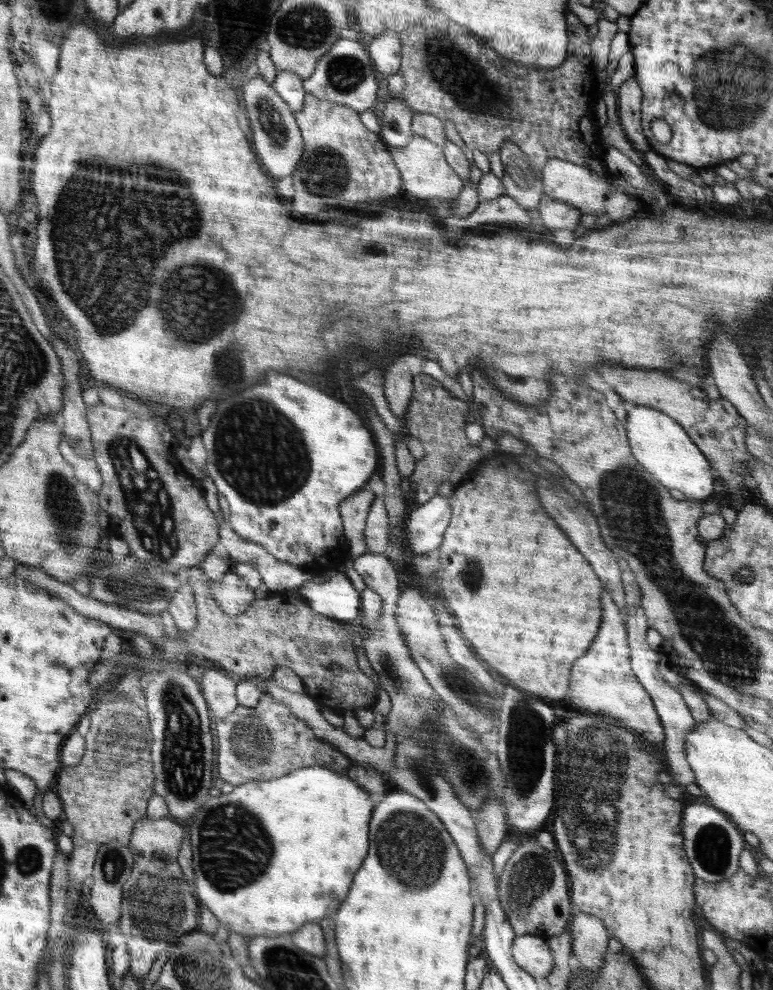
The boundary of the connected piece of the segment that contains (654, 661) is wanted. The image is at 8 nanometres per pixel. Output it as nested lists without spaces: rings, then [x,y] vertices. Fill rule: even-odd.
[[[618,558],[617,563],[621,570],[620,582],[622,582],[622,590],[624,590],[624,600],[626,600],[626,628],[631,654],[631,669],[637,676],[638,682],[647,690],[647,693],[653,700],[660,723],[662,724],[665,733],[663,744],[664,750],[666,750],[666,759],[664,761],[667,765],[667,771],[670,770],[673,782],[683,788],[695,782],[695,774],[688,764],[685,753],[685,738],[694,729],[695,721],[683,696],[662,678],[662,675],[657,669],[659,667],[660,655],[658,655],[658,652],[651,650],[646,642],[646,631],[649,626],[647,624],[646,614],[644,614],[641,606],[642,592],[636,581],[635,574],[624,559]]]

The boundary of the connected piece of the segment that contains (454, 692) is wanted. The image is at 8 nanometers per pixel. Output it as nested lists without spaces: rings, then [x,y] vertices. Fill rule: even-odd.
[[[408,588],[399,594],[394,614],[396,614],[396,626],[402,631],[404,644],[412,660],[416,662],[428,684],[432,686],[444,705],[450,706],[450,710],[466,721],[473,734],[488,734],[498,730],[498,715],[491,711],[493,698],[484,690],[483,684],[480,684],[475,676],[450,657],[429,601],[423,598],[418,589]]]

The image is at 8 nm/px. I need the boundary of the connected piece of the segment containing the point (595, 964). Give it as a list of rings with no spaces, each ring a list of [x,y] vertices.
[[[574,911],[568,927],[572,935],[572,953],[576,955],[579,966],[585,968],[585,970],[590,970],[590,973],[592,973],[592,970],[599,970],[607,951],[608,940],[611,938],[604,923],[591,914]]]

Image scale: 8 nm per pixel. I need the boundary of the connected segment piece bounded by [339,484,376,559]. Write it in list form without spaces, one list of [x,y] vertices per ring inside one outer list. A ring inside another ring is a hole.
[[[367,484],[356,494],[340,503],[339,511],[343,520],[343,531],[345,537],[350,540],[352,559],[369,552],[366,542],[364,542],[364,529],[370,505],[375,498],[374,491]]]

